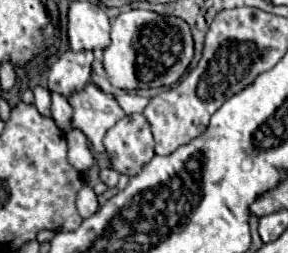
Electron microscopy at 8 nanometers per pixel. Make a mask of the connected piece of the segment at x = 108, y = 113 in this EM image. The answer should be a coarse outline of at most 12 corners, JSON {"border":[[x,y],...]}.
{"border":[[89,83],[69,95],[73,127],[93,151],[125,117],[113,95]]}

